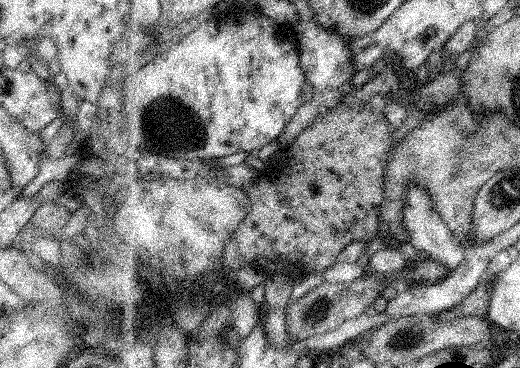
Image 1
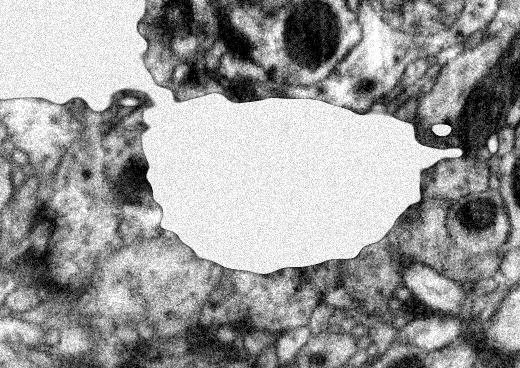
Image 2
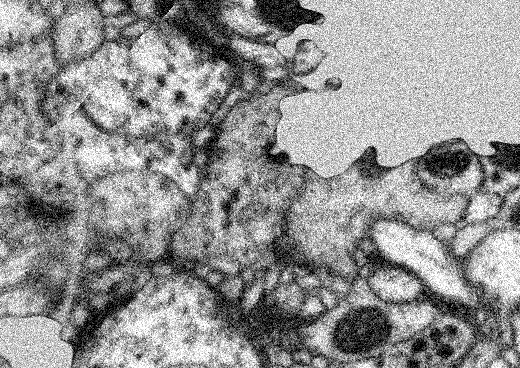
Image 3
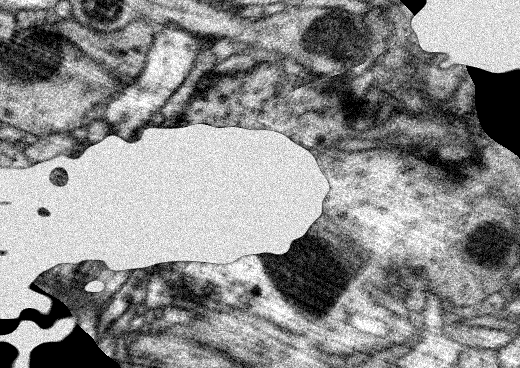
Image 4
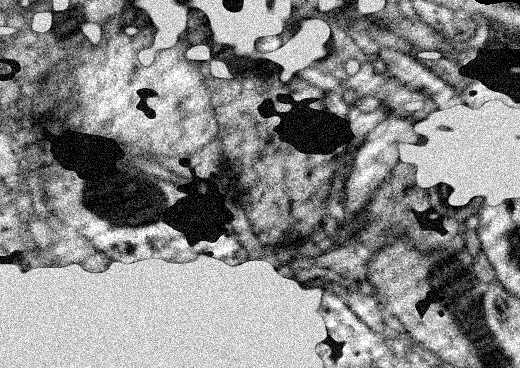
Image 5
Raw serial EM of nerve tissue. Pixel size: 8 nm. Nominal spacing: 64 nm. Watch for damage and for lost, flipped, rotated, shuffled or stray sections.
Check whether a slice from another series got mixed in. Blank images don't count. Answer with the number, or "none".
none

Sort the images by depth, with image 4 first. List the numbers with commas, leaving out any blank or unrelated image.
4, 5, 1, 2, 3

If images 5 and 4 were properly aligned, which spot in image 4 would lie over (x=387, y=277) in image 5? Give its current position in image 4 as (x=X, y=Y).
(x=68, y=111)

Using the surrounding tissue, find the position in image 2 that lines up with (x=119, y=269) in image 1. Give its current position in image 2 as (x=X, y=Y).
(x=99, y=342)

